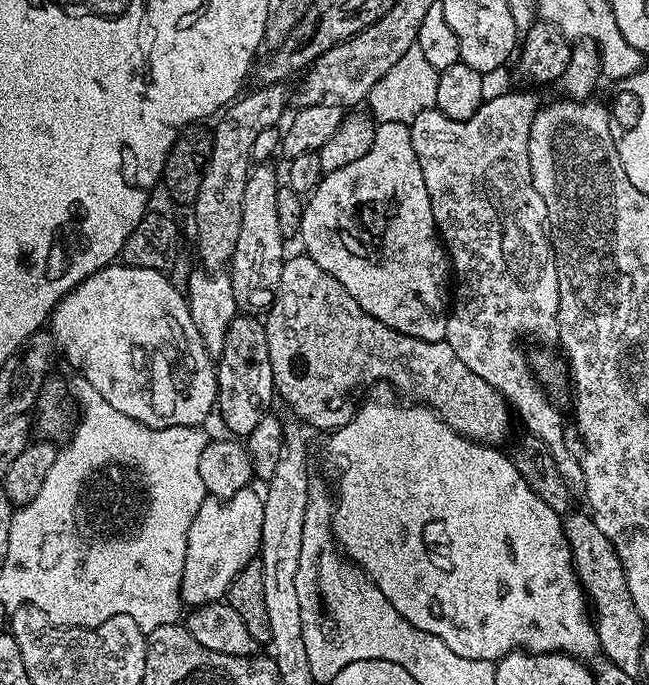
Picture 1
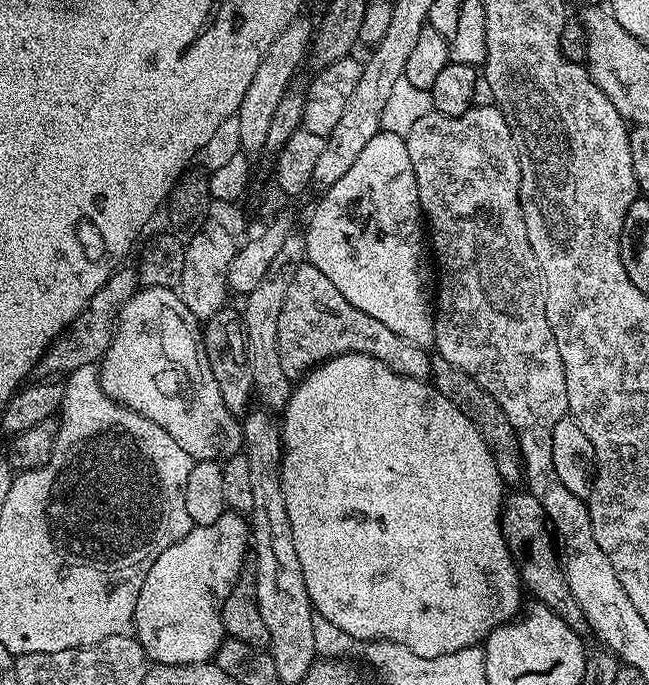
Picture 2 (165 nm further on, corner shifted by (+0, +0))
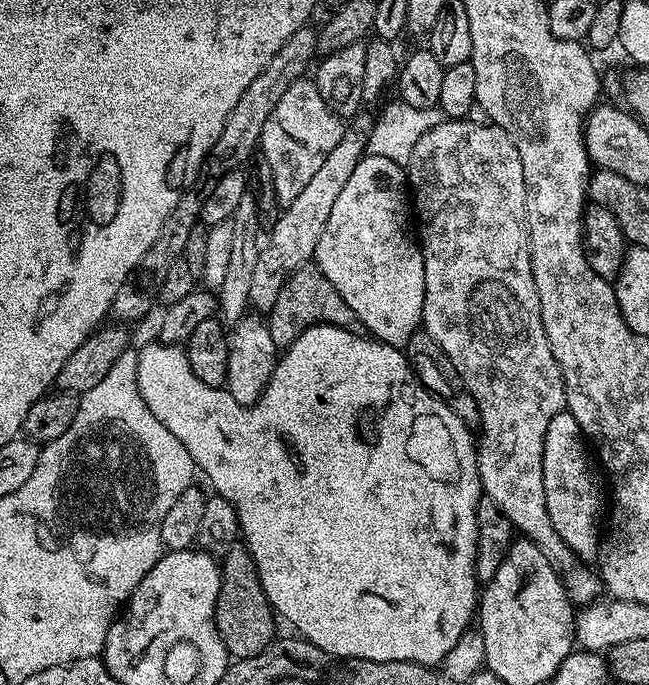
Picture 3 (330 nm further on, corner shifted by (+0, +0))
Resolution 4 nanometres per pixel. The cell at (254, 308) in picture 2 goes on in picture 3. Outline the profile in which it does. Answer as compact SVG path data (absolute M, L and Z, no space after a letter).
M364 114L357 115L350 126L345 127L342 142L338 142L338 146L330 150L326 162L322 162L322 167L311 176L310 183L302 189L302 194L298 194L294 202L283 205L278 222L267 233L266 243L258 254L258 262L250 282L248 302L257 313L268 313L274 302L278 302L282 286L286 286L297 268L307 265L315 257L318 238L322 238L322 230L326 230L330 210L334 210L338 194L342 194L350 174L354 174L354 166L358 166L358 162L368 151L368 133L372 126L371 119L367 120Z

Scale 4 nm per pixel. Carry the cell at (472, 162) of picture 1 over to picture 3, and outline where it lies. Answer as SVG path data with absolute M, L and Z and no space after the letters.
M445 118L438 126L434 126L422 138L418 138L418 146L414 146L414 154L410 154L410 162L406 166L406 184L410 189L411 199L414 201L414 216L420 219L420 236L418 243L420 253L424 259L424 269L426 270L426 294L424 295L424 318L422 321L423 331L427 332L438 346L452 360L454 370L462 378L464 387L478 404L480 411L480 427L478 429L478 443L476 446L476 465L480 475L480 487L483 495L498 506L498 510L509 522L513 529L523 539L532 540L546 554L546 558L562 574L564 588L568 591L568 596L572 599L573 605L583 606L593 603L602 596L602 581L591 567L581 566L577 557L558 538L554 530L554 522L550 522L550 514L546 510L546 486L542 482L542 450L544 449L544 439L546 438L546 426L550 426L550 418L554 414L565 411L566 390L564 389L564 379L562 370L554 358L554 350L550 350L550 342L546 338L546 330L542 326L542 310L538 302L538 290L534 286L534 270L530 262L530 246L528 245L528 211L526 210L526 182L522 178L522 158L518 158L518 150L514 142L502 129L497 128L491 122L475 124L472 118L463 120L450 120Z

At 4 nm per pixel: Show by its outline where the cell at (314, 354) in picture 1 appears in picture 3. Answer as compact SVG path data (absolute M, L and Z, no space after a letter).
M301 266L282 286L282 294L278 294L278 302L266 313L266 323L270 337L277 349L289 348L298 337L315 324L333 324L339 328L348 328L351 332L360 332L360 321L356 319L354 310L342 302L342 294L330 286L330 278L322 274L315 266Z

